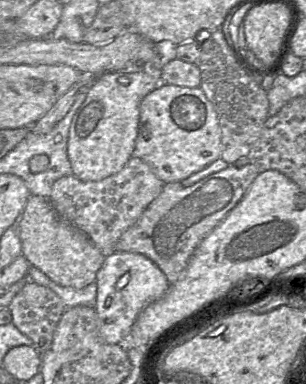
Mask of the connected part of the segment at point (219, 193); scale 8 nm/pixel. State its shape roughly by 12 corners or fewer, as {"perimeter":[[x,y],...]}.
{"perimeter":[[229,165],[165,184],[115,252],[174,284],[259,174]]}

